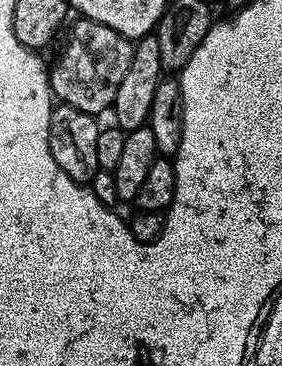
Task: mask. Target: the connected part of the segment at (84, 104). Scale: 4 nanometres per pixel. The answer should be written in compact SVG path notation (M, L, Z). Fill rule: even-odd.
M77 18L72 24L57 61L48 69L49 88L62 104L75 106L75 110L101 114L104 108L106 111L112 105L115 90L119 90L127 66L131 66L133 44L123 34L111 30L111 26L103 26L103 22Z

